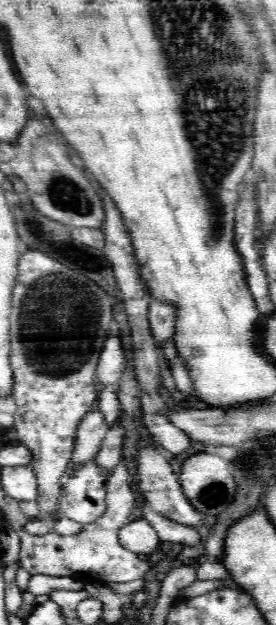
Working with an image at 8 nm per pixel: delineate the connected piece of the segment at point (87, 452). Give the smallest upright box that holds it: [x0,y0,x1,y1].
[65,409,109,478]

